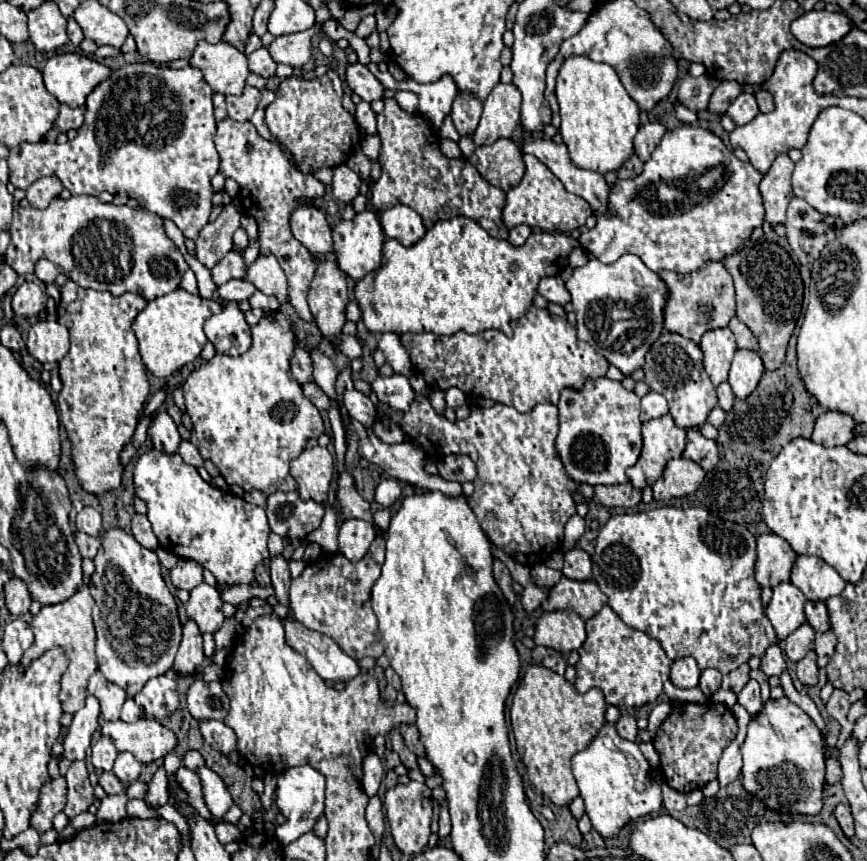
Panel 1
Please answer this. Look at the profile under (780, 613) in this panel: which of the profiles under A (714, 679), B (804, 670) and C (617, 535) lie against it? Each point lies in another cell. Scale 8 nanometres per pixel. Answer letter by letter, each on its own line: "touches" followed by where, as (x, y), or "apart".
A: apart
B: apart
C: touches (772, 625)

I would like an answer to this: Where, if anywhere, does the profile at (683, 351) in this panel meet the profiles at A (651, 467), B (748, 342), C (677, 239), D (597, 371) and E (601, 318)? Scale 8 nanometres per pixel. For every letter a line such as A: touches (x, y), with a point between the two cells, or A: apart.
A: touches (674, 422)
B: apart
C: apart
D: apart
E: touches (649, 349)

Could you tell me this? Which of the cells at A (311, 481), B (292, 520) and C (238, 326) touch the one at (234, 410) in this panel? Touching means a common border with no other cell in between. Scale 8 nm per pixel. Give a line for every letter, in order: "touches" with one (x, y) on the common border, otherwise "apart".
A: touches (290, 470)
B: touches (281, 491)
C: touches (241, 353)

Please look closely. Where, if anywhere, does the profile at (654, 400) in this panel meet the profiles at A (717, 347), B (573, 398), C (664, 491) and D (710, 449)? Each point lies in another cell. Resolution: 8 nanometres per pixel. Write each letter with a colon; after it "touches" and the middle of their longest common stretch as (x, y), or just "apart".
A: apart
B: touches (640, 410)
C: apart
D: apart

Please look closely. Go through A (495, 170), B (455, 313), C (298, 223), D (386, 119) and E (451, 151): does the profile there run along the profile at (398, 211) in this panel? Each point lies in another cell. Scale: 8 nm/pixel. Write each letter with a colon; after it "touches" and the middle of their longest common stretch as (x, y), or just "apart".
A: apart
B: touches (406, 245)
C: apart
D: touches (408, 207)
E: apart

